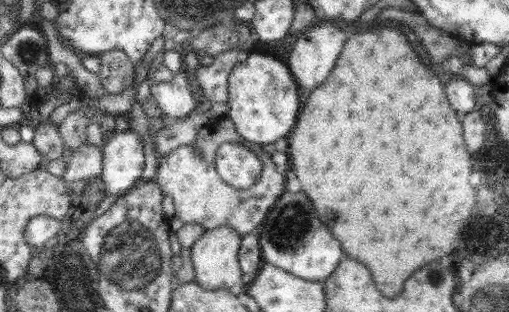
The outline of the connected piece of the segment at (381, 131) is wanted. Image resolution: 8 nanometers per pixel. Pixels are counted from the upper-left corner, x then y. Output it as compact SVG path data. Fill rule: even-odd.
M371 24L371 30L357 32L345 41L341 56L339 56L335 68L331 70L329 78L309 94L303 110L299 112L299 122L293 126L293 130L286 138L288 142L287 154L290 158L289 164L293 164L293 170L295 170L297 178L303 186L303 192L313 200L321 220L329 226L329 230L341 242L343 250L349 256L361 260L365 266L369 266L369 270L373 274L373 280L377 282L377 288L385 296L399 294L401 288L403 288L403 282L419 266L449 254L453 250L453 240L457 238L459 230L463 228L463 222L471 216L471 210L477 204L477 196L475 196L477 192L469 184L469 176L471 176L473 168L471 168L467 146L463 142L463 132L461 132L463 126L457 120L457 112L451 108L443 90L445 90L445 86L439 80L439 76L435 72L431 72L421 62L419 54L413 50L413 46L409 44L409 40L405 38L403 32L388 25L376 26Z

